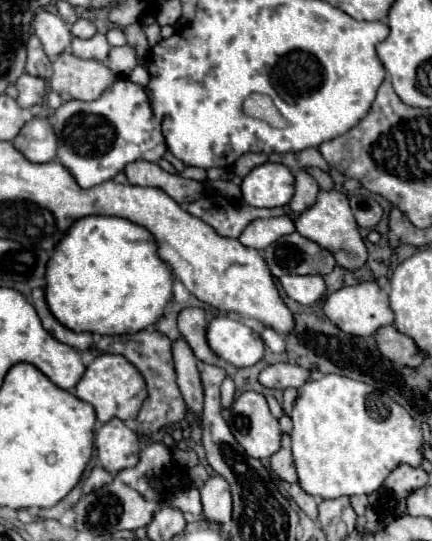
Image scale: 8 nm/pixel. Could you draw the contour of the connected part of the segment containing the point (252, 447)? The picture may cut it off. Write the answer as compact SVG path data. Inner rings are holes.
M243 392L231 404L231 432L235 440L245 448L245 452L251 454L253 458L271 458L279 450L281 442L279 420L269 412L265 396L259 392Z

